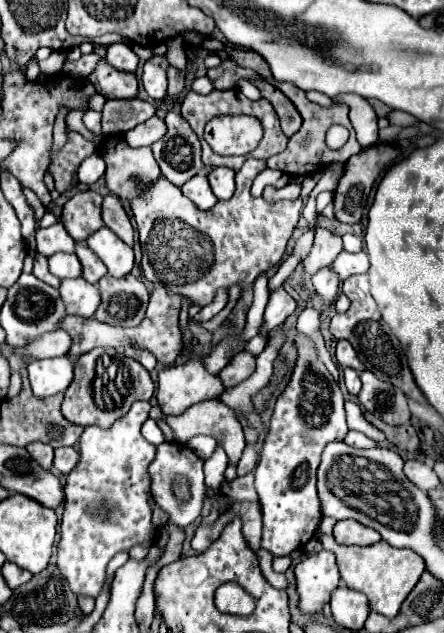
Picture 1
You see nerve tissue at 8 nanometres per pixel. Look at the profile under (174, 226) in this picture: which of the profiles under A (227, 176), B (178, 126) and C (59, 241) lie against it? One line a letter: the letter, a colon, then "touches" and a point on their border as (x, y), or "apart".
A: touches (234, 189)
B: touches (170, 182)
C: apart

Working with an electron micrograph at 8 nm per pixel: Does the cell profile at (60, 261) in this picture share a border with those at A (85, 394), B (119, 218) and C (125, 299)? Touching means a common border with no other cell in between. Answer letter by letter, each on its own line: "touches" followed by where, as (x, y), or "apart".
A: apart
B: apart
C: apart

